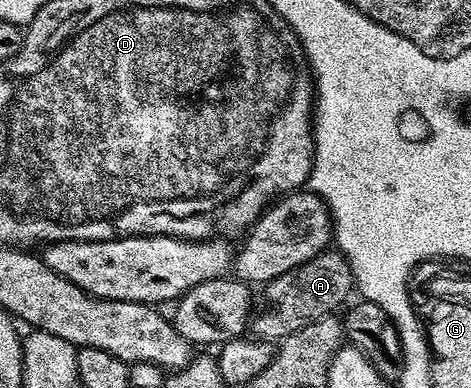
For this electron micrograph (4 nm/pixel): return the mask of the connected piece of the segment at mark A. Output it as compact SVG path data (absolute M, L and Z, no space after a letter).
M337 250L324 251L265 285L264 308L251 317L249 331L255 339L278 342L314 320L329 317L336 308L341 309L354 287L352 270L343 254Z

